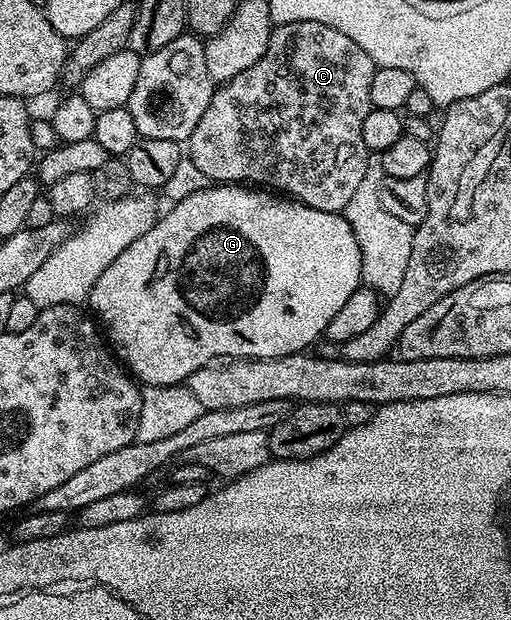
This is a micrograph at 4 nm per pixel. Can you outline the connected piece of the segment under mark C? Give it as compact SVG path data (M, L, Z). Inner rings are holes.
M302 21L301 23L285 23L275 25L271 31L269 47L265 47L265 55L253 63L253 67L248 67L246 71L241 71L233 79L222 82L216 88L215 94L209 99L209 107L205 107L205 115L201 115L197 127L193 127L193 135L185 142L185 153L189 158L189 165L196 169L206 180L211 183L250 183L255 187L266 187L271 191L278 191L303 205L317 207L317 211L329 211L330 213L342 213L343 208L353 199L357 192L357 186L361 184L361 179L365 179L367 170L367 158L369 156L365 147L365 139L361 139L361 126L365 124L365 115L369 115L371 110L371 100L369 99L369 86L373 83L373 75L377 66L349 35L344 35L337 31L337 27L325 27L325 23L313 23L312 21Z

